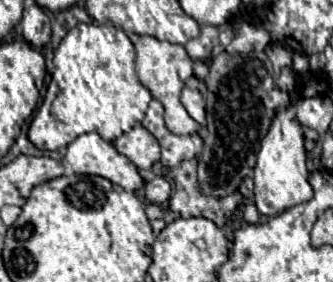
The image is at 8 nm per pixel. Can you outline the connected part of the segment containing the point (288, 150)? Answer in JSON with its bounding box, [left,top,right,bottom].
[254,102,314,216]

